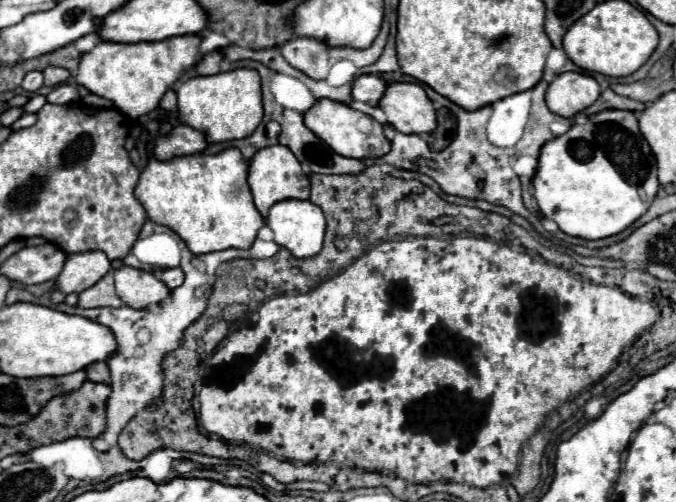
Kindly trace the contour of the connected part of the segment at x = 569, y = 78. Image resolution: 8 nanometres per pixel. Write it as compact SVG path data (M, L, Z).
M560 73L546 91L548 109L562 117L574 117L600 97L596 79L588 73Z

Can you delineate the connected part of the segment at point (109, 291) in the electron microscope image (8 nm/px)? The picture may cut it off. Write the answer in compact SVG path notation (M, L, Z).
M106 273L96 285L78 295L78 307L122 307L122 299L114 291L112 273Z

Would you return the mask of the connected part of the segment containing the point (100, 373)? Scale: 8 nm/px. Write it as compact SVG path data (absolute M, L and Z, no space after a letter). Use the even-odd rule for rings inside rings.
M96 361L96 363L88 365L84 371L86 371L90 381L96 381L96 383L108 383L110 381L110 371L108 371L108 365L104 361Z

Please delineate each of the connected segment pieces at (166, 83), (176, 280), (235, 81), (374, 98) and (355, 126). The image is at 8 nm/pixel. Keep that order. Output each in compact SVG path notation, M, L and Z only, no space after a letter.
M200 35L188 37L170 37L168 41L152 43L110 43L102 41L92 51L82 55L78 71L74 79L78 85L86 87L90 93L110 99L116 109L120 109L130 119L138 119L140 115L150 113L158 107L162 95L190 69L198 65L200 55Z
M174 267L174 269L162 269L158 271L158 277L168 285L168 289L176 289L178 285L184 283L184 273L180 267Z
M234 69L216 75L192 75L178 91L178 115L180 119L202 131L208 143L222 143L240 137L248 137L262 121L262 87L256 69Z
M360 75L352 83L352 99L376 107L380 97L384 95L384 89L386 89L386 81L380 75Z
M318 99L314 107L304 113L304 123L312 129L322 141L326 141L338 155L354 159L376 159L390 151L390 141L384 135L384 127L370 115L356 111L344 103L332 99Z

